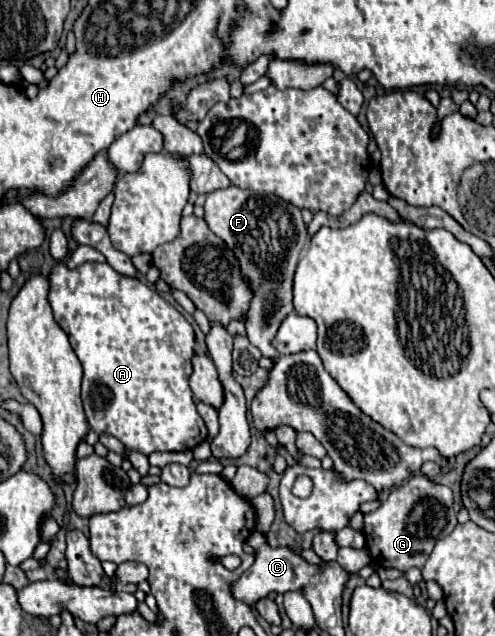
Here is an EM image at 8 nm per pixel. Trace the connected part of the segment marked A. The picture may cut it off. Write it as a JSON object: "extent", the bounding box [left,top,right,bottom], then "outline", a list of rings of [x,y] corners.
{"extent":[48,261,208,455],"outline":[[[88,261],[72,271],[64,263],[58,263],[50,273],[48,301],[56,323],[66,331],[70,345],[84,367],[84,411],[90,427],[98,435],[114,435],[126,447],[144,455],[154,451],[188,451],[208,439],[208,429],[196,411],[194,395],[188,387],[188,377],[192,373],[190,359],[194,353],[194,331],[182,313],[178,313],[146,283],[120,275],[106,261]]]}

